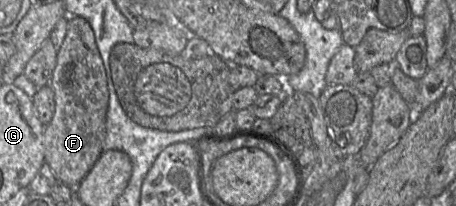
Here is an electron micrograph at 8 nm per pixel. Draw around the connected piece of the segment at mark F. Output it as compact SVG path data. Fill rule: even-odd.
M69 16L67 33L58 50L57 64L50 86L54 91L55 111L52 120L44 129L44 161L51 167L56 180L74 189L83 181L104 151L106 115L109 105L109 90L103 60L96 44L94 31L83 17Z

